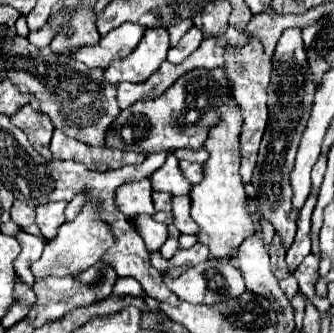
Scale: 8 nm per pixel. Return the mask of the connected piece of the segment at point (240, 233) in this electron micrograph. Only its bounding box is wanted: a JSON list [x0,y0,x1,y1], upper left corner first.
[192,100,256,260]

